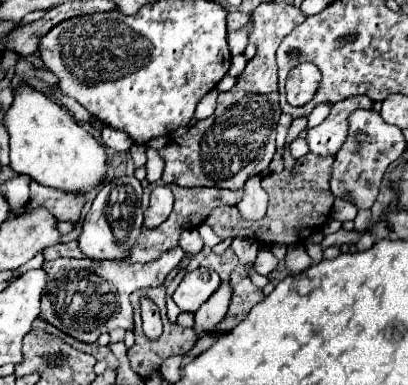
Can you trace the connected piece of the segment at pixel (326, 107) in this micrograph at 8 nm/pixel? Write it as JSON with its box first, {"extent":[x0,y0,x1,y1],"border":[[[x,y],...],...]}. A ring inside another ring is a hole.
{"extent":[299,103,333,138],"border":[[[329,103],[319,104],[309,115],[307,127],[300,133],[299,137],[305,138],[305,136],[307,135],[307,130],[309,130],[309,128],[317,126],[321,122],[323,122],[323,120],[325,120],[325,118],[330,113],[332,106],[333,105]]]}

